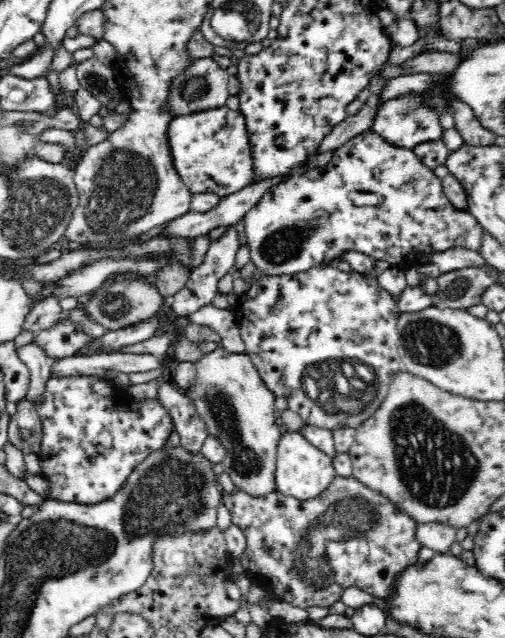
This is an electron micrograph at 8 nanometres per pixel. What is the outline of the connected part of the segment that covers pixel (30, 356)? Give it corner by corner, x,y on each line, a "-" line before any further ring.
35,339
22,345
22,348
19,348
16,353
19,360
23,361
29,370
30,386
27,400
31,403
41,403
41,397
43,397
43,391
45,391
45,383
52,375
53,362
45,354
41,344

